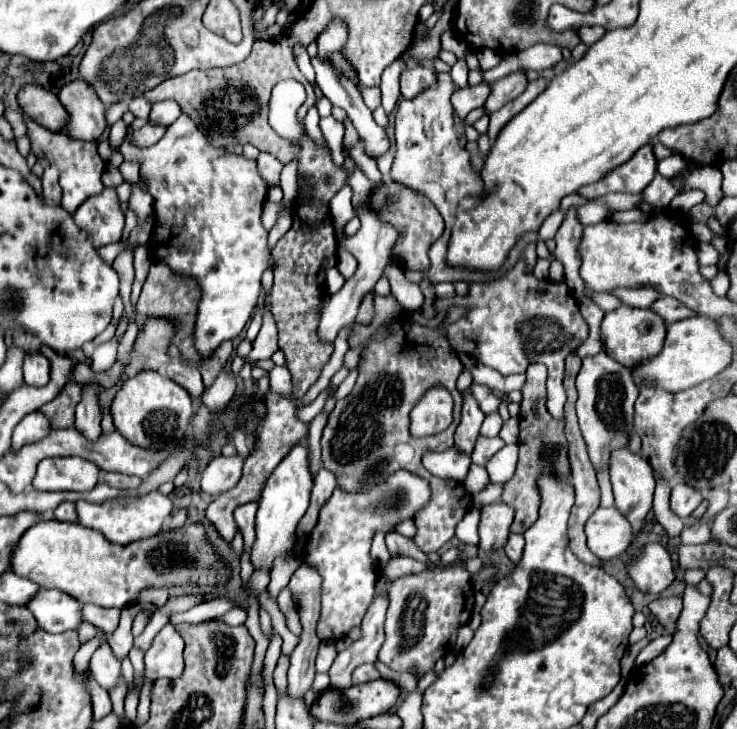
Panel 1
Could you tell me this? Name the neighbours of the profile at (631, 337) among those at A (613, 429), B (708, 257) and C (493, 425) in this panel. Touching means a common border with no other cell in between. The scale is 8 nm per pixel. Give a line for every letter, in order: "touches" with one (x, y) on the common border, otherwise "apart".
A: touches (615, 360)
B: apart
C: apart

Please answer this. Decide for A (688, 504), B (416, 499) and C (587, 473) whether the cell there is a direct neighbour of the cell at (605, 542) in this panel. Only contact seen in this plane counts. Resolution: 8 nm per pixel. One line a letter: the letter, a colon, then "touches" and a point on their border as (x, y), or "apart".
A: apart
B: apart
C: touches (586, 537)

